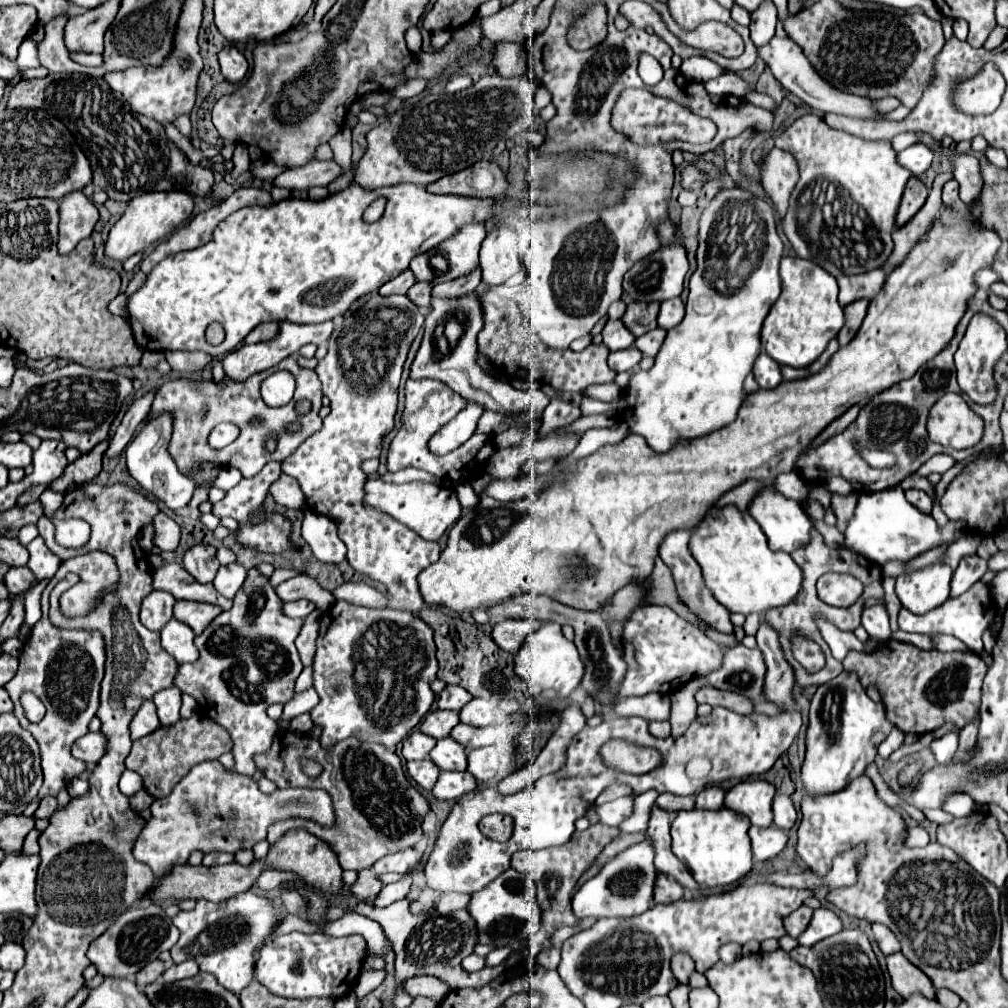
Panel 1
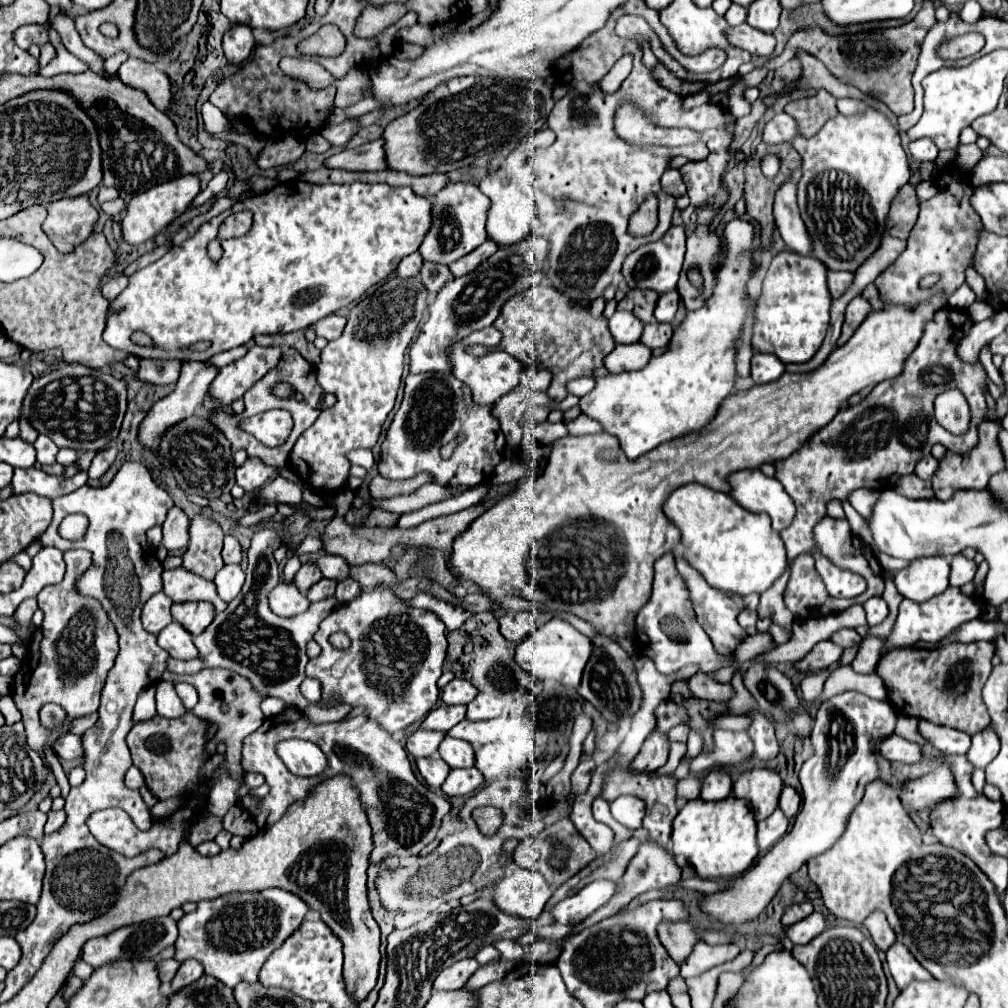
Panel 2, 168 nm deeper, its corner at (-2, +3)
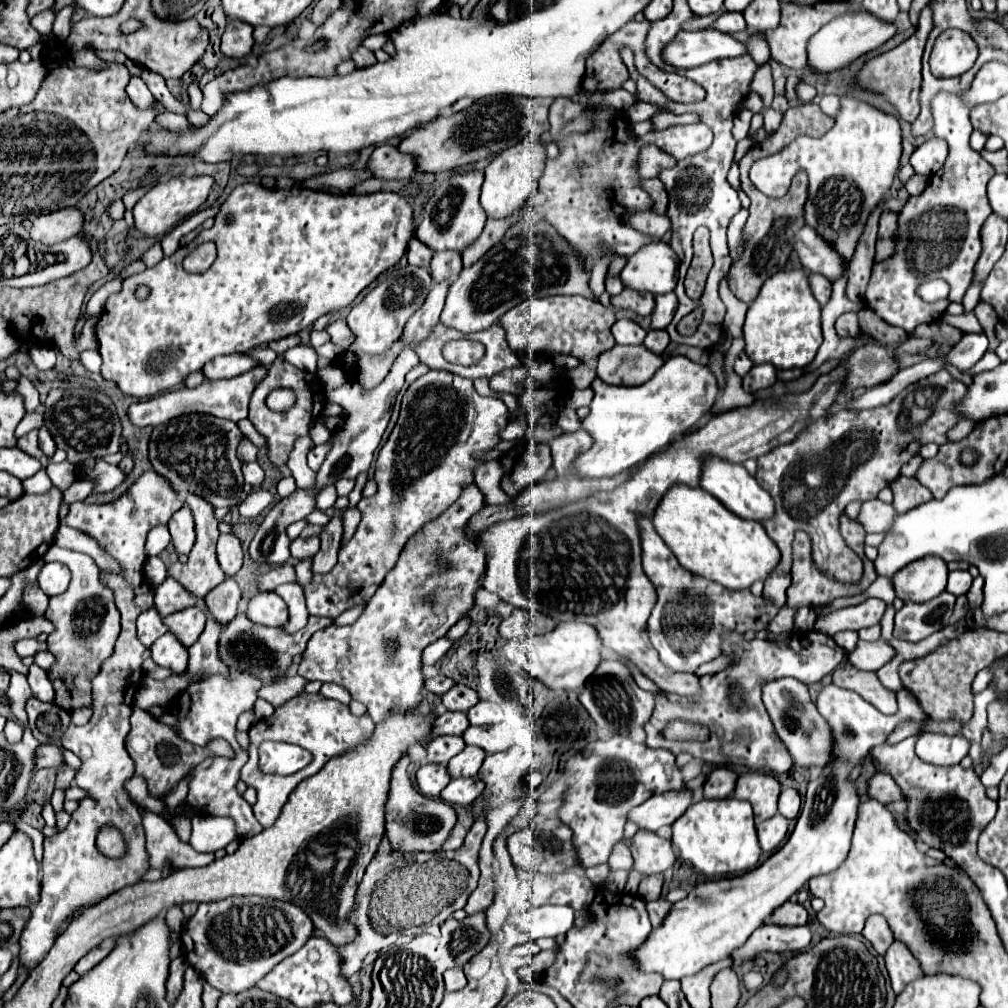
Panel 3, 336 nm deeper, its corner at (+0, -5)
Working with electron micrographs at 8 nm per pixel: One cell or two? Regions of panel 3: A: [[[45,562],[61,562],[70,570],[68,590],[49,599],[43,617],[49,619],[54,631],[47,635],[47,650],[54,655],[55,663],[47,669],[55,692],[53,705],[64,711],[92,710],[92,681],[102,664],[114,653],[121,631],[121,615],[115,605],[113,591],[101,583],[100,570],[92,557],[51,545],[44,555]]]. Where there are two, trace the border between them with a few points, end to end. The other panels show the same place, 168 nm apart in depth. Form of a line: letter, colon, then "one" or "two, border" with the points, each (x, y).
A: one

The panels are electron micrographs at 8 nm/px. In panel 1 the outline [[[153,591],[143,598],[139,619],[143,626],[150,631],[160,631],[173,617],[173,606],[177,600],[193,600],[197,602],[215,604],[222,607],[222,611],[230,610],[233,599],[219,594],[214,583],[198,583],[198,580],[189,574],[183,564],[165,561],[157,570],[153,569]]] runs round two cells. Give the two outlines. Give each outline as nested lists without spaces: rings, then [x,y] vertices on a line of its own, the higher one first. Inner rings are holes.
[[[165,561],[157,570],[153,569],[153,590],[161,590],[172,594],[175,600],[193,600],[197,602],[215,604],[222,607],[222,611],[230,610],[233,599],[219,594],[214,583],[198,583],[189,574],[183,564]]]
[[[153,590],[143,598],[139,619],[150,631],[160,631],[173,617],[173,606],[177,600],[172,594]]]

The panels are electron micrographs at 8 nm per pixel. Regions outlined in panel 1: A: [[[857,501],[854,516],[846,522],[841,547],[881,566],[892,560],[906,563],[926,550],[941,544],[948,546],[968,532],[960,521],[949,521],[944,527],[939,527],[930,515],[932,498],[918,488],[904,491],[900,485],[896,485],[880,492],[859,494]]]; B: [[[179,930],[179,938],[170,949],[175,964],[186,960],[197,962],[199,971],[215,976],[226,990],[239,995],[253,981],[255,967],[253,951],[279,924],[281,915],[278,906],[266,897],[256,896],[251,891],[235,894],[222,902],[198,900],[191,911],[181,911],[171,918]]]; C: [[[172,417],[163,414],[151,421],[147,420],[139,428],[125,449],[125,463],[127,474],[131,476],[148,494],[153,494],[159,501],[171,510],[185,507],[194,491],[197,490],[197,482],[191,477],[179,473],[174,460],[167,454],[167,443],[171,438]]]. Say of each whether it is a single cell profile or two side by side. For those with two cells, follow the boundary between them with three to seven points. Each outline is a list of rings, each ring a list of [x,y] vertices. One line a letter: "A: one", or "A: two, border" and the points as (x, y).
A: two, border (905, 491), (904, 497), (929, 515)
B: one
C: one

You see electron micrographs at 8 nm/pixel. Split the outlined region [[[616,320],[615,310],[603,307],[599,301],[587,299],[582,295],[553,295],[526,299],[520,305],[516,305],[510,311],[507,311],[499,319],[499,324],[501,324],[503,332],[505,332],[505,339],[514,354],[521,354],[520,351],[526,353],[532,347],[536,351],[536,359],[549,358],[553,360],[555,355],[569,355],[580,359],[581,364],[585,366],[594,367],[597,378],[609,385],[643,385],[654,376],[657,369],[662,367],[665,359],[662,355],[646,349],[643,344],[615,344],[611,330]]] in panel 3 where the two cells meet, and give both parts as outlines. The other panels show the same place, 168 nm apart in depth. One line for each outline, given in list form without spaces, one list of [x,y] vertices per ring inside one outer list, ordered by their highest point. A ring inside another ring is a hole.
[[[553,295],[544,298],[528,298],[520,305],[507,311],[501,319],[505,339],[514,354],[526,353],[530,347],[536,351],[536,359],[549,358],[553,360],[555,355],[569,355],[580,359],[581,364],[589,367],[597,366],[597,359],[601,353],[615,347],[615,339],[612,335],[612,327],[616,323],[615,310],[603,307],[599,301],[587,299],[582,295]]]
[[[621,345],[601,353],[595,370],[597,378],[609,385],[643,385],[665,363],[662,355],[641,345]]]

